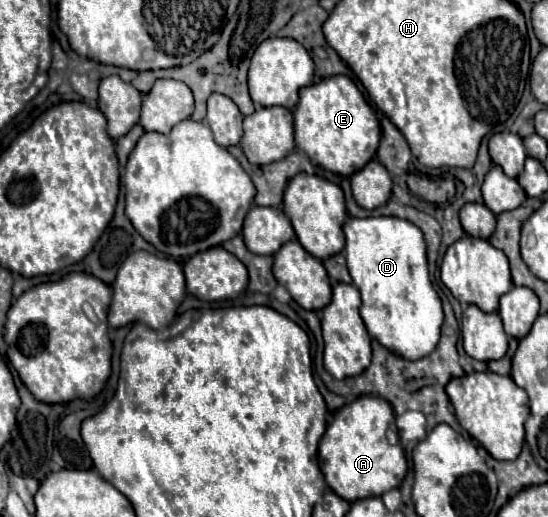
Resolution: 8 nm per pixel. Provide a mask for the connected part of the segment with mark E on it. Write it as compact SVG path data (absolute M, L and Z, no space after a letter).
M336 75L300 91L300 101L294 109L294 139L296 147L302 149L312 163L350 177L374 159L380 143L380 123L352 79Z

